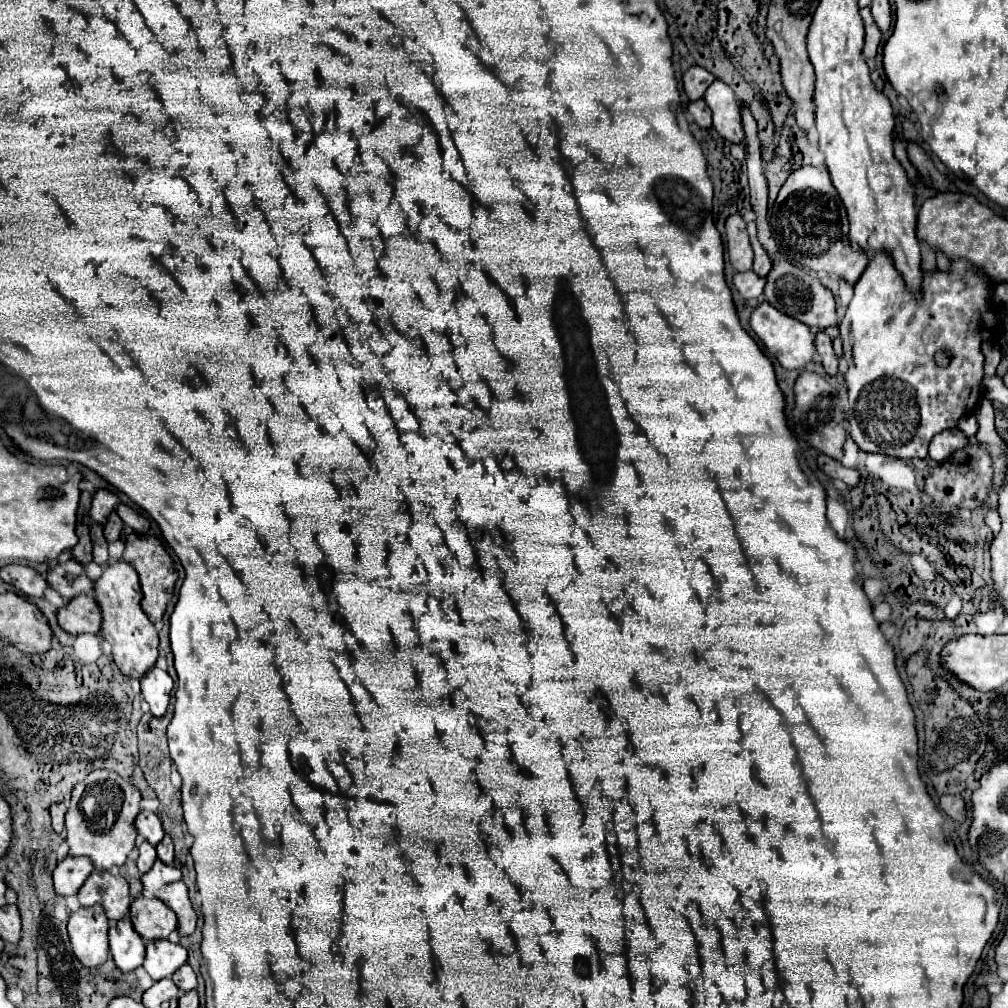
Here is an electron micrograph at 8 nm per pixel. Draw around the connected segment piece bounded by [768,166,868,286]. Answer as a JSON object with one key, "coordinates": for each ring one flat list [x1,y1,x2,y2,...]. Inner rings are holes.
{"coordinates":[[804,166,796,172,792,172,788,176,788,180,784,182,784,186,780,188,774,206,770,208,768,222,770,222,770,232,774,232,776,246,780,246,780,250,784,250,788,254,788,258,792,260,792,264,796,264,796,266,806,266,816,272,836,274,842,280,846,280,850,286,854,286,868,264,868,256,860,256,860,252,856,252,856,248,848,242,846,210,842,206,842,200,840,200,836,188,830,182,828,168,824,168,824,166,820,166,820,168]]}

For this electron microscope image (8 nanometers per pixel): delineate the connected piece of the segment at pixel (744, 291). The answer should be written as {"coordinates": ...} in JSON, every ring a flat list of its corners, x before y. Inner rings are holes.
{"coordinates":[[750,270,750,272,736,272,732,284,734,284,734,288,740,292,740,296,744,300,750,300,750,298,758,298,762,294,766,280,760,278,760,276,756,276]]}

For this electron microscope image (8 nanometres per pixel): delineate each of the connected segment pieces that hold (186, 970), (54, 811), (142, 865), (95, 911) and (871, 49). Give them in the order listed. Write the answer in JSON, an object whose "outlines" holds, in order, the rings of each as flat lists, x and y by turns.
{"outlines":[[[190,964,180,966,180,968,172,974,172,980,174,980,174,984,176,984,182,992,188,992,188,990,194,990,194,988,196,988,196,974,194,974,194,970,190,968]],[[52,804,50,806,50,818,52,818,54,832,62,832,64,830,64,814,66,814,64,804]],[[142,842,142,844,138,846,138,852,140,852,140,856,138,856,138,860,136,860,138,870,140,870,140,874,146,874,146,872,152,868,154,860,156,860,156,848,150,846,148,842]],[[100,906,80,908,68,920,68,936,74,956,88,966,100,966,108,958,110,922]],[[862,8,862,10,860,10,860,16,862,16,864,28,866,28,866,38,864,38,864,58,874,58,882,34,880,34,878,26,876,26,874,20,872,20,870,8]]]}

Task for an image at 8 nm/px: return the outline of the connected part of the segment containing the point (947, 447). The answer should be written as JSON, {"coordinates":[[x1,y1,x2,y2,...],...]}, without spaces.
{"coordinates":[[944,430,940,434,936,434,932,438,932,444,930,444,930,458,936,460,936,462,942,462,944,458,948,458,954,450,958,448,964,448,968,444,968,438,958,430]]}

